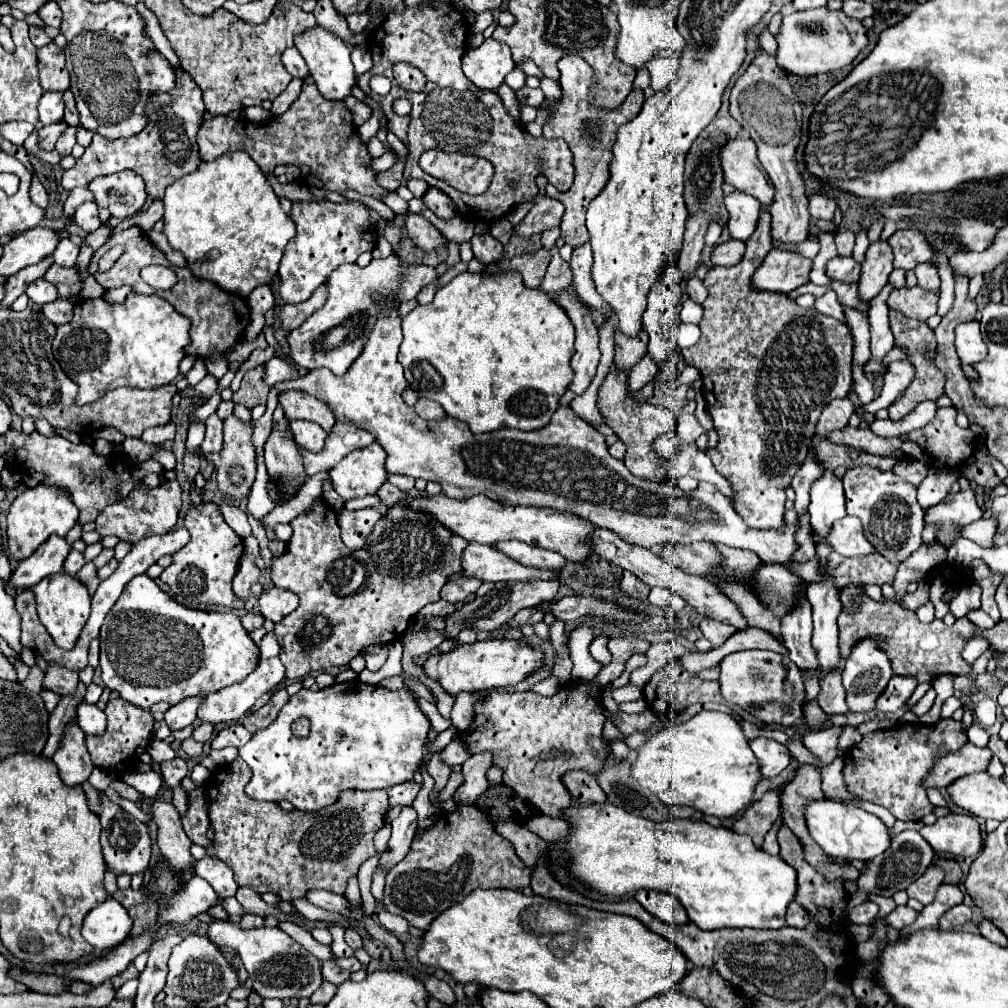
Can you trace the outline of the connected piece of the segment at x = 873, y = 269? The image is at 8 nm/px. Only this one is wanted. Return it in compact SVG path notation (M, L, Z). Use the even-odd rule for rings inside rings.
M886 241L872 243L868 247L866 259L862 263L862 273L858 279L858 297L868 303L876 297L884 285L888 283L888 275L892 273L892 249Z

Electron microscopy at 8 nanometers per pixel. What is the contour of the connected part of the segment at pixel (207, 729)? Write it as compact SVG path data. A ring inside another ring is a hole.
M202 723L200 727L194 729L194 735L192 737L196 741L200 741L200 743L206 743L206 741L212 739L212 733L214 733L214 725L212 723Z

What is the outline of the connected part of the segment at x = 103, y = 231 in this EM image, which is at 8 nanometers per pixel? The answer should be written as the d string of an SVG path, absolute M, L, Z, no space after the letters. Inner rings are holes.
M104 225L104 227L96 229L94 233L88 233L88 235L84 237L84 243L86 243L86 245L90 245L94 251L98 251L98 249L100 249L100 245L104 245L104 243L106 243L108 235L110 235L110 227L108 227L108 225Z

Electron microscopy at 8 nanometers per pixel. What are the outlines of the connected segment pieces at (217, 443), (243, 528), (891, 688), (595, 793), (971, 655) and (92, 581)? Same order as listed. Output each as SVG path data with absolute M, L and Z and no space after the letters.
M210 415L206 419L206 437L200 447L202 453L212 453L222 449L222 419L218 415Z
M222 503L222 505L220 505L220 511L222 511L226 523L228 523L232 529L236 529L236 533L238 533L242 539L246 539L246 537L250 535L250 523L248 523L248 517L246 517L246 513L244 513L242 509L238 509L236 505L226 505L226 503Z
M894 675L888 683L888 687L884 689L884 695L880 695L880 699L876 699L876 711L882 713L890 713L900 709L906 699L912 695L912 691L916 689L916 679L914 677L898 677Z
M568 771L562 783L566 785L568 793L572 793L572 799L576 803L604 803L606 801L604 791L598 787L596 775L588 775L586 771Z
M974 637L974 639L970 639L970 641L966 643L966 647L964 647L964 651L962 651L962 657L964 657L968 663L974 663L986 649L988 649L986 639Z
M90 561L90 563L86 563L78 573L76 573L76 577L88 587L88 591L90 591L90 595L96 591L96 587L100 585L100 577L98 577L98 569L96 569L96 565Z

